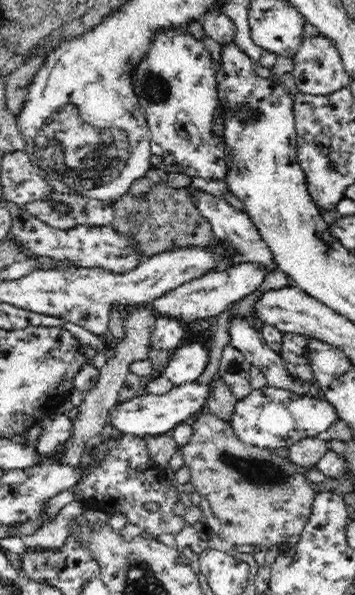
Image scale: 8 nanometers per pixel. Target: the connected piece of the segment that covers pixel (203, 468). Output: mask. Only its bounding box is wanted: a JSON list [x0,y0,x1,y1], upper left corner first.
[180,412,318,549]

